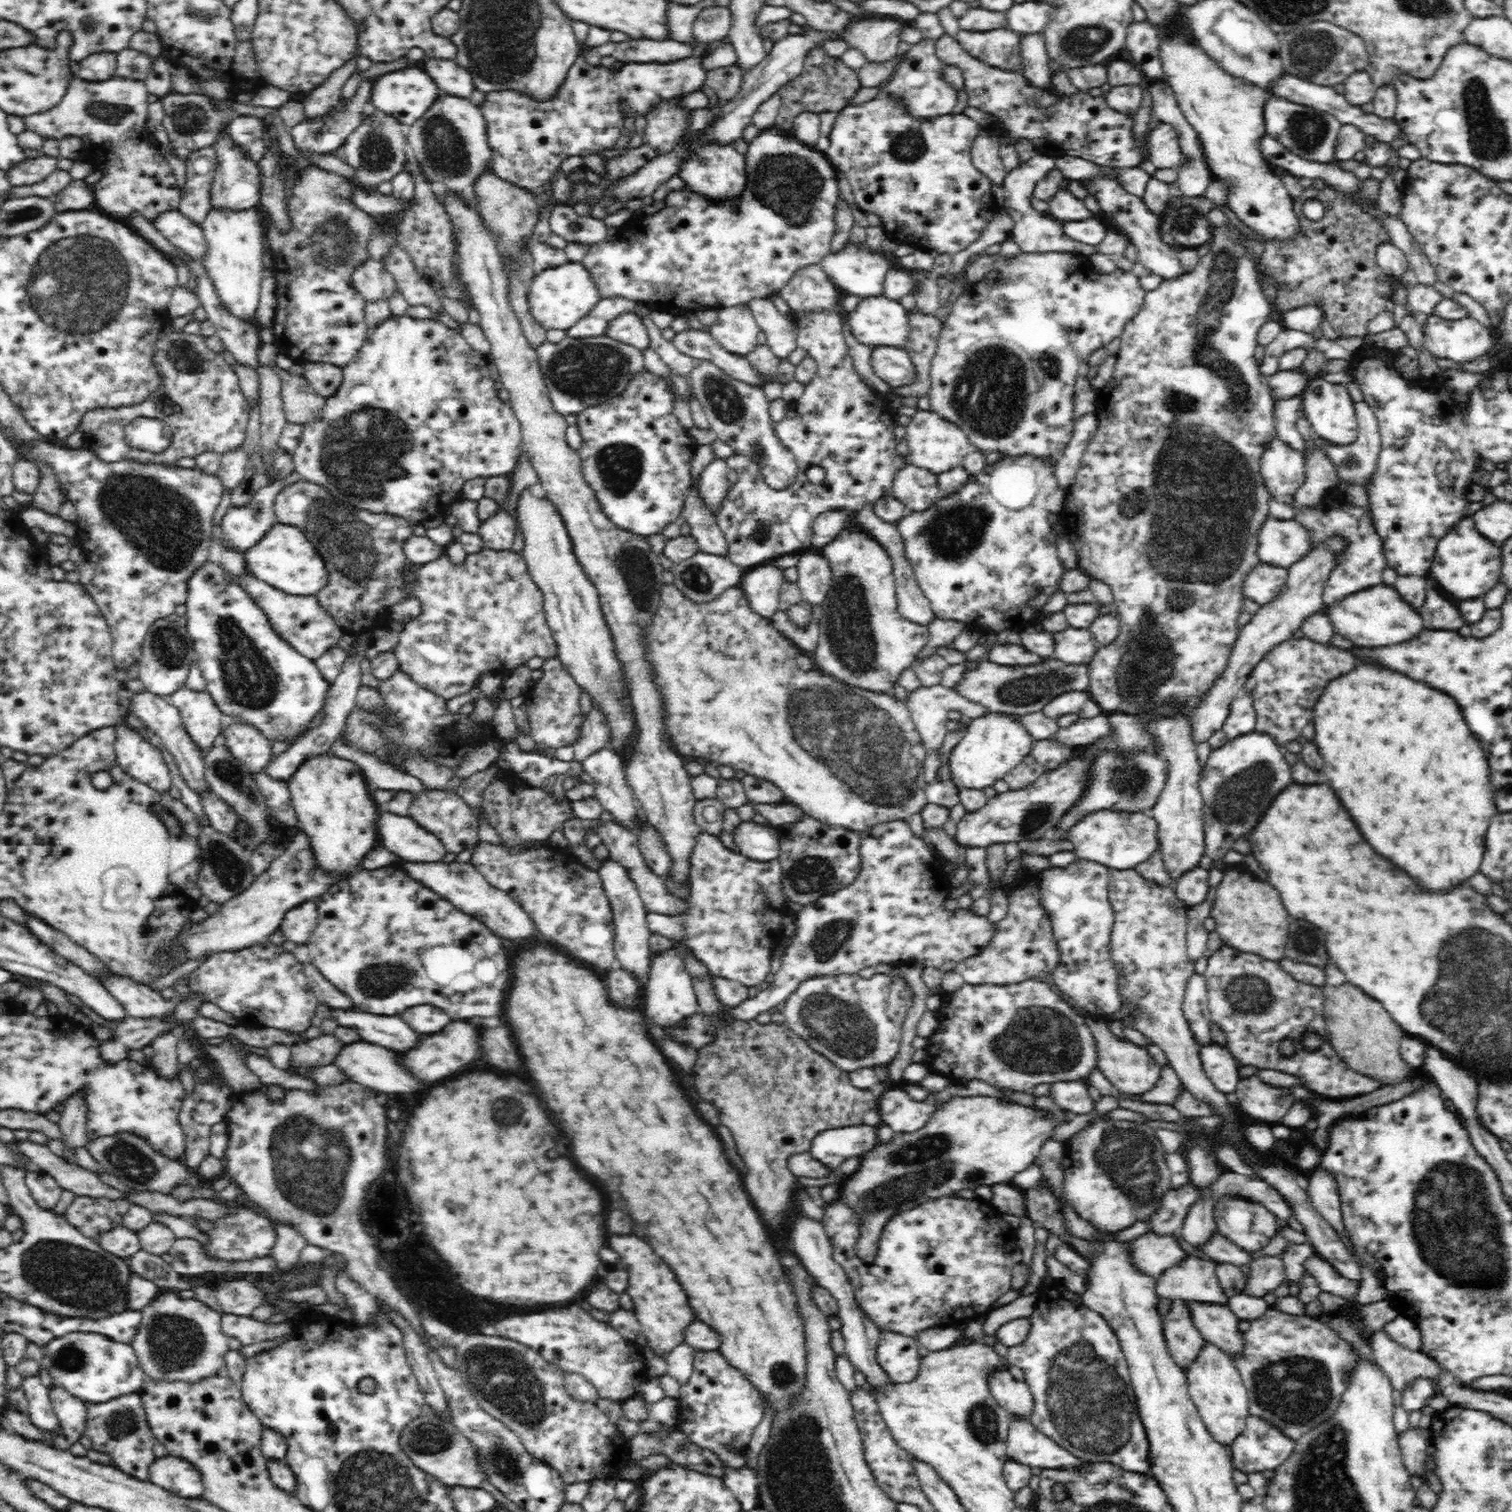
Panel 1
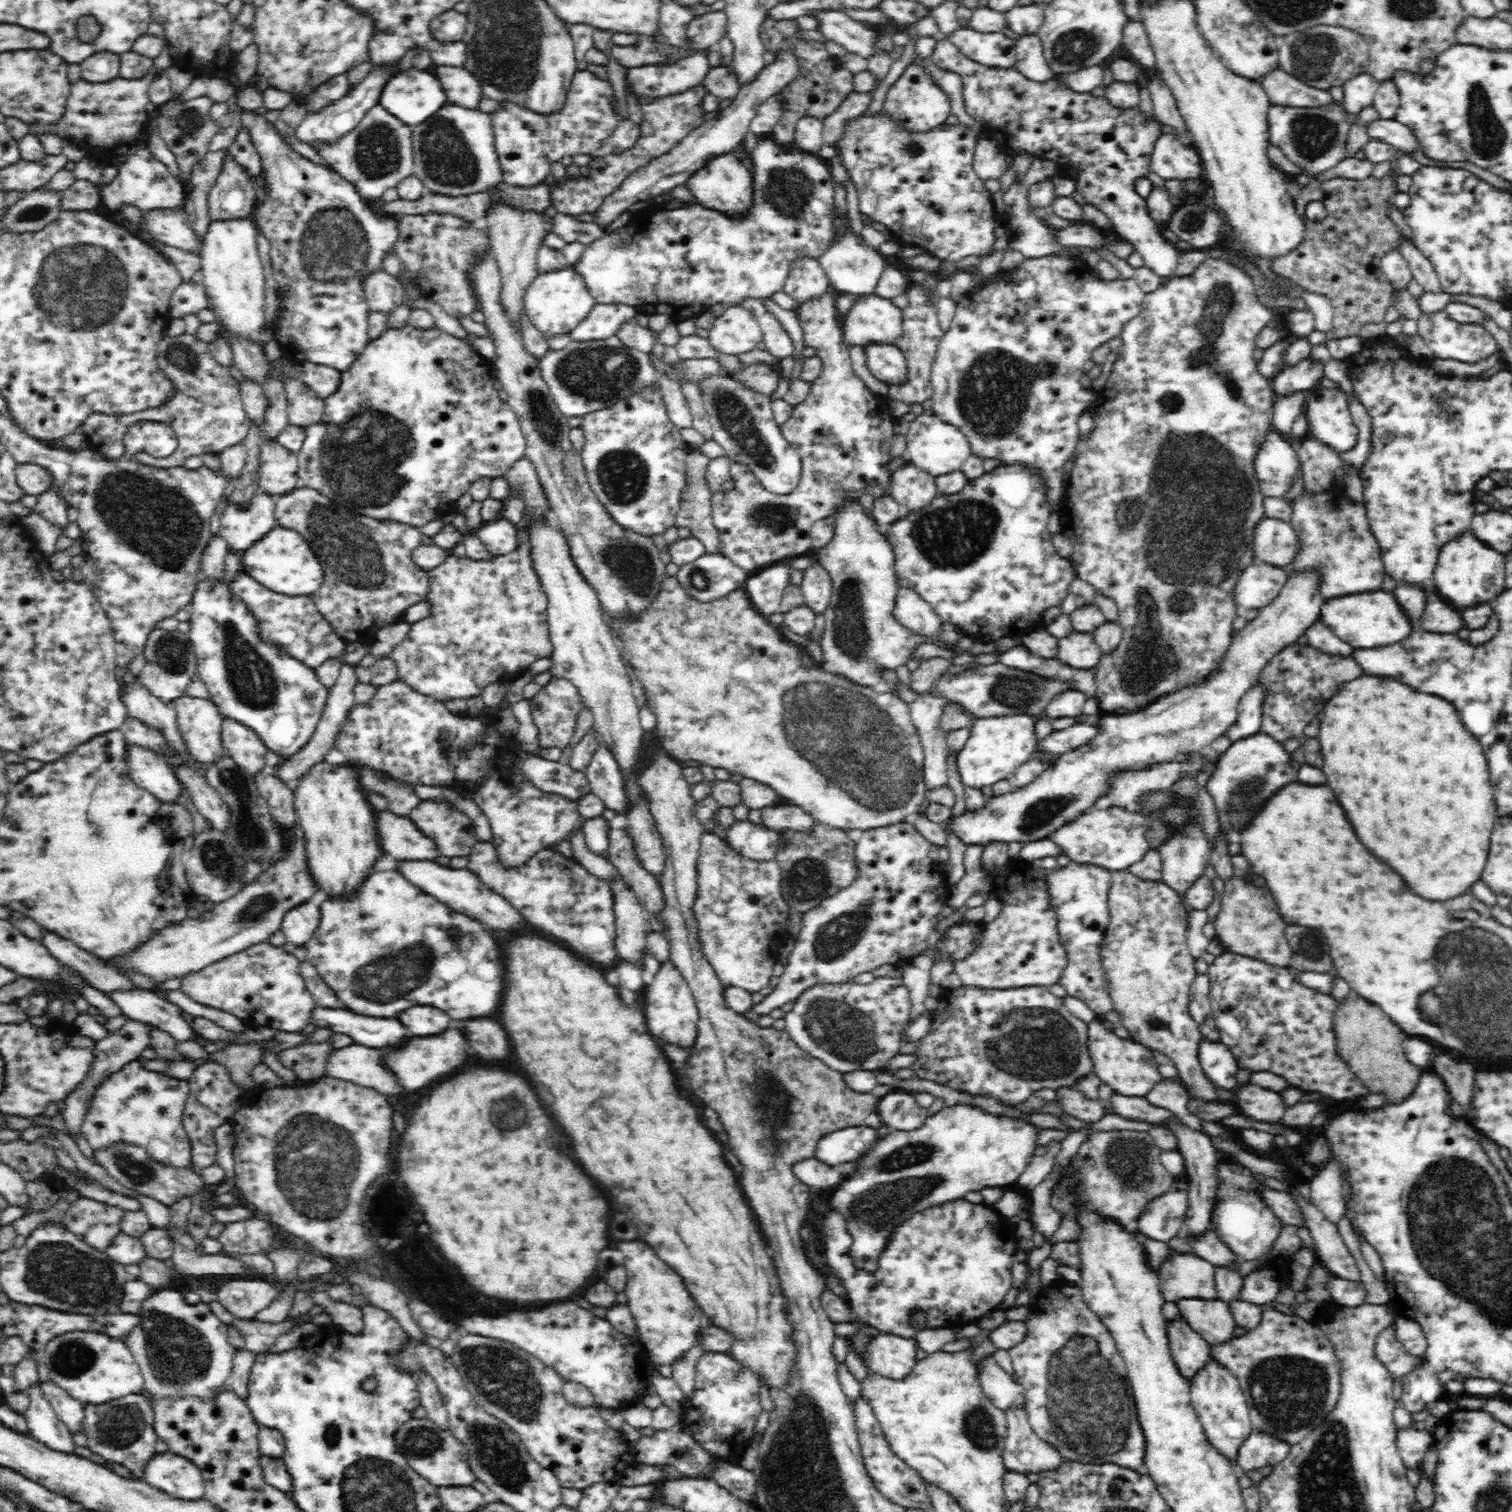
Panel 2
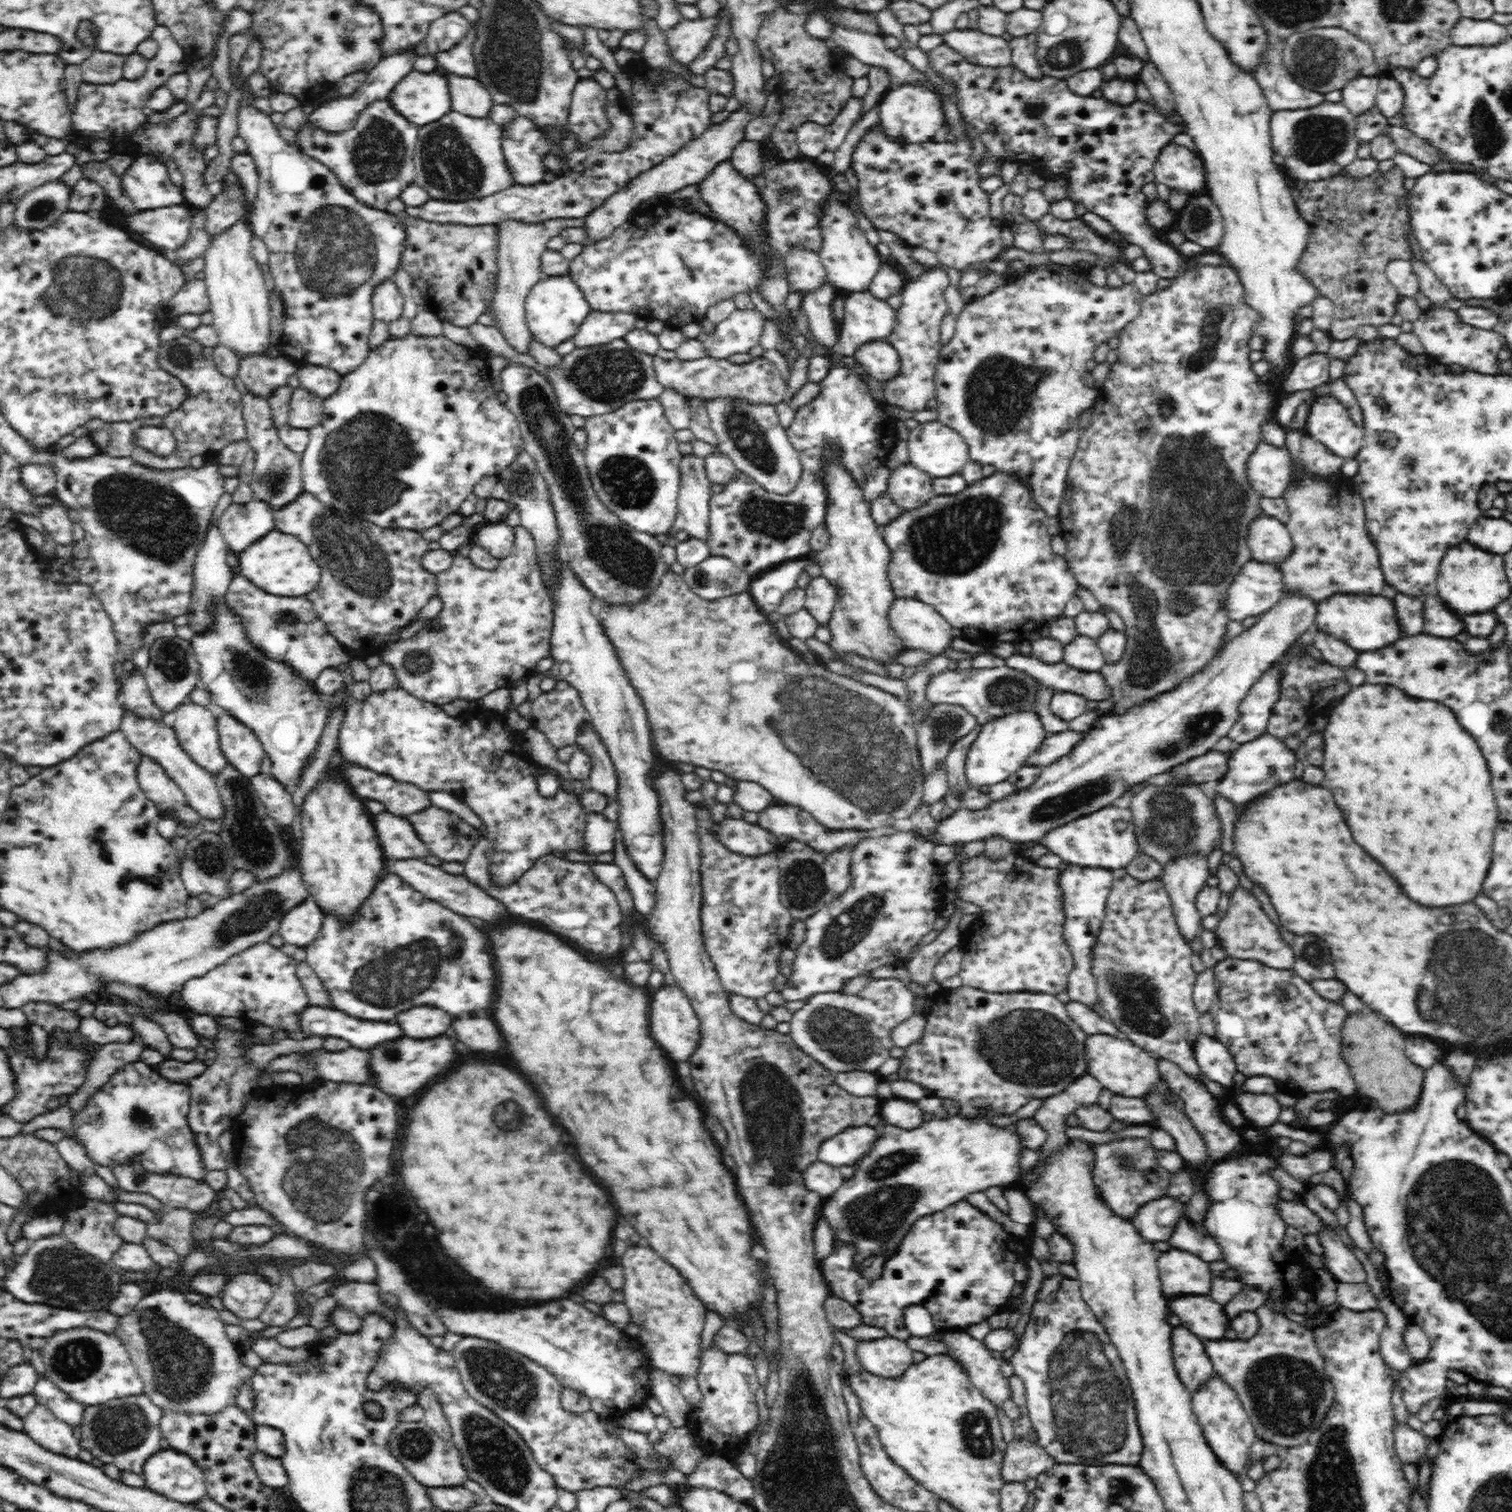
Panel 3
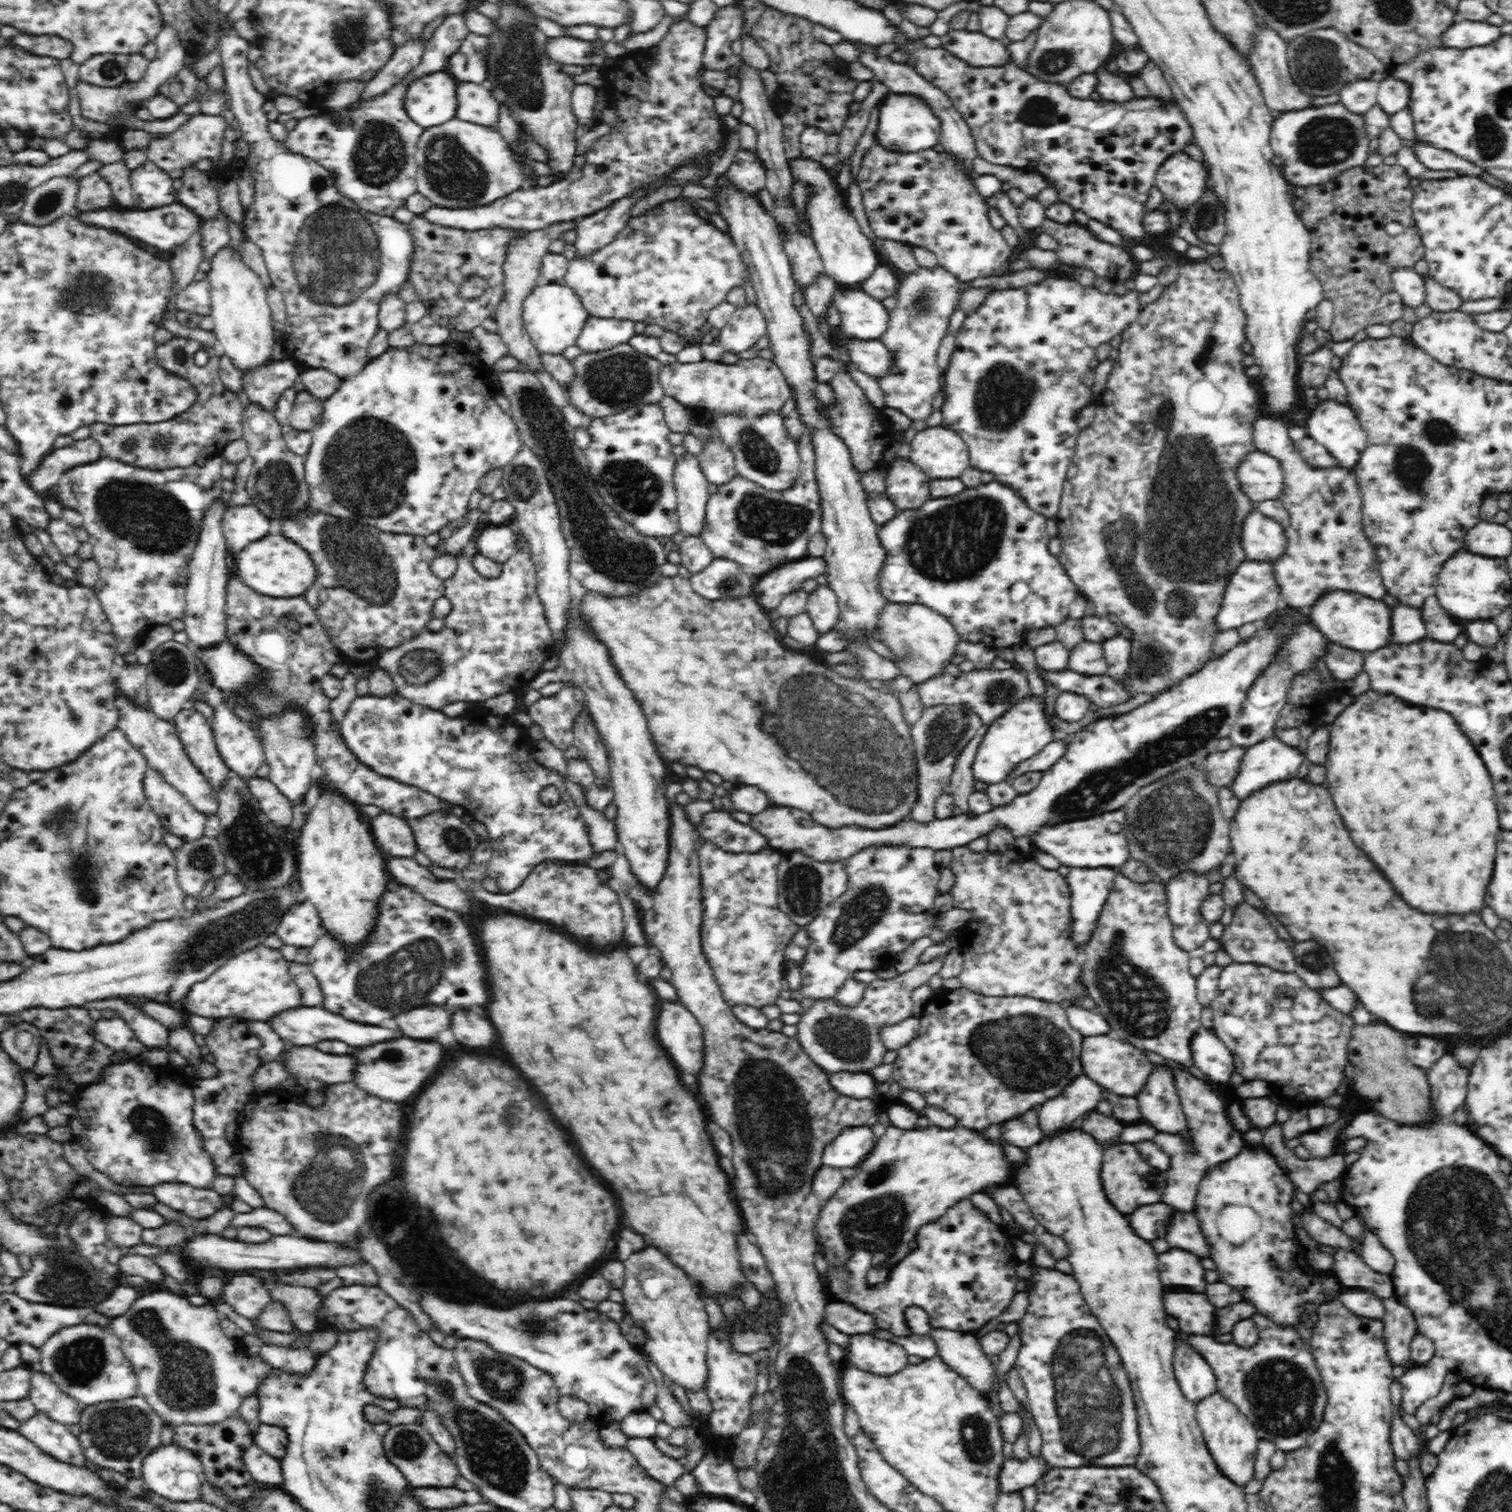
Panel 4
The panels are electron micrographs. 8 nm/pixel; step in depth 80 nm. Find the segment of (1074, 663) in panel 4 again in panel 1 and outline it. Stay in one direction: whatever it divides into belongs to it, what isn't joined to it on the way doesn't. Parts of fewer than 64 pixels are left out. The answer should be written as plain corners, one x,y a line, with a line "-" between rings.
1068,627
1052,633
1054,639
1054,658
1068,663
1090,663
1094,658
1099,642
1088,628

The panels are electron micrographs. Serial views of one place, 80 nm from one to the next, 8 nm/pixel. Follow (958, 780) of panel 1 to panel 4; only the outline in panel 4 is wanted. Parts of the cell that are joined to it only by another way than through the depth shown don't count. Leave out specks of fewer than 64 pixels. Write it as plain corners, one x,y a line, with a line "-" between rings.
1035,695
1024,698
987,726
971,764
974,780
989,785
1006,781
1020,762
1040,752
1057,735
1044,713
1044,699

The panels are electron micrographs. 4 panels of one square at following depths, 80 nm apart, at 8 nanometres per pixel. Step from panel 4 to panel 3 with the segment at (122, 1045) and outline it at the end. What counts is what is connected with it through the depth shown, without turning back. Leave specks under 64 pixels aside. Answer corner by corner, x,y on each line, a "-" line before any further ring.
80,1017
78,1033
80,1033
85,1040
98,1045
115,1040
129,1041
132,1037
132,1030
128,1025
121,1025
117,1022
104,1023
94,1017

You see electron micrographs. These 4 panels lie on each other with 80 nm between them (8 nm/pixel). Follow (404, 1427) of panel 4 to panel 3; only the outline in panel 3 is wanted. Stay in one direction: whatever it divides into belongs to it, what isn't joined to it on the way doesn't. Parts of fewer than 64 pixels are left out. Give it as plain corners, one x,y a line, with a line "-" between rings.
426,1421
401,1422
390,1434
390,1451
421,1484
428,1488
454,1487
469,1480
462,1464
462,1453
452,1440
446,1440
430,1428

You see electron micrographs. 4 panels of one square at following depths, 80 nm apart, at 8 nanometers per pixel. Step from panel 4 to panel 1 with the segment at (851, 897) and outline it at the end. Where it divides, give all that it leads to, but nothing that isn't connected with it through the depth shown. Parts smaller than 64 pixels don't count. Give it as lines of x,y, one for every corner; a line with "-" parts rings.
892,821
877,824
868,830
864,830
861,834
862,844
860,849
861,854
861,865
862,868
860,870
860,874
858,874
858,878
854,879
854,882
851,882
848,886
842,887
840,890
833,892
829,895
824,895
823,897
817,898
815,902
811,902
805,905
802,905
802,908
795,912
795,923
796,930
792,936
792,942
790,942
790,946
783,951
781,956
782,964
778,972
772,976
772,983
766,988
766,990
760,990
754,998
746,998
746,1000
742,1000
738,1006
726,1007
726,1010
722,1010
722,1012
718,1012
718,1014
714,1014
714,1016
709,1016
709,1014
705,1014
702,1010
698,1012
694,1012
694,1014
690,1014
690,1016
686,1016
686,1018
682,1018
676,1026
666,1026
663,1028
663,1034
667,1036
672,1042
677,1042
678,1044
685,1044
690,1048
694,1048
696,1050
700,1048
704,1048
704,1046
708,1046
708,1044
712,1044
716,1038
718,1038
719,1029
722,1029
725,1026
725,1023
729,1021
744,1021
744,1020
752,1020
759,1016
761,1013
766,1013
773,1007
776,1007
781,1002
786,1002
788,996
798,990
798,984
800,984
801,980
810,977
811,975
823,975
828,973
838,973
839,971
842,973
853,973
859,972
865,967
868,966
876,966
879,963
889,963
892,965
901,965
902,963
911,963
914,962
919,967
936,967
940,969
944,974
950,972
950,970
954,971
954,968
967,958
979,955
982,950
986,947
990,946
990,942
994,940
995,928
996,924
990,922
988,920
988,915
980,916
978,914
974,914
971,909
966,910
955,910
950,911
944,908
944,902
942,902
942,888
938,886
938,882
918,882
918,880
922,880
922,876
930,876
930,868
932,868
932,864
934,864
934,858
932,858
932,853
928,850
928,845
924,839
916,836
908,825
908,821

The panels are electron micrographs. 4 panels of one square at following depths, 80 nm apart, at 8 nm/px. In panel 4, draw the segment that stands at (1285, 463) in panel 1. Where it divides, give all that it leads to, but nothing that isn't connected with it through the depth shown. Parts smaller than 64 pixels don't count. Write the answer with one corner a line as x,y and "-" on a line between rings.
1256,449
1238,466
1238,479
1254,502
1278,499
1284,488
1282,461
1268,451

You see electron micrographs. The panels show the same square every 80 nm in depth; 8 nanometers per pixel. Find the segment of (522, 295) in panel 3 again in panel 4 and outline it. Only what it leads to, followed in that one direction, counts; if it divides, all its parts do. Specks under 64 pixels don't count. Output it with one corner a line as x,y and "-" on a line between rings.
567,220
549,224
547,227
534,230
518,230
506,243
503,270
503,293
499,303
496,305
493,319
497,322
497,330
510,349
510,356
515,357
520,364
526,363
526,370
540,372
541,360
537,348
532,343
528,331
524,328
523,306
524,300
531,293
533,286
539,284
541,279
540,268
543,256
548,253
550,242
562,239
566,230
576,230
578,220

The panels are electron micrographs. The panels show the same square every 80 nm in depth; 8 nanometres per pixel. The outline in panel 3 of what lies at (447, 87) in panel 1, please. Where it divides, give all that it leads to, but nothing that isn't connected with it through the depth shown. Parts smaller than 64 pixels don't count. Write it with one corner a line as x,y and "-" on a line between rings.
441,71
441,73
448,85
452,110
476,117
489,115
494,102
480,81
448,71

